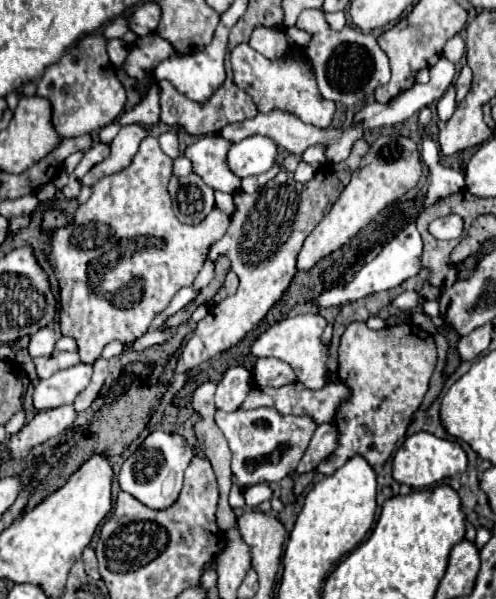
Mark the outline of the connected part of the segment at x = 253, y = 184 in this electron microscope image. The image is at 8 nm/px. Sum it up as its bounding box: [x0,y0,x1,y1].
[241,166,279,192]

